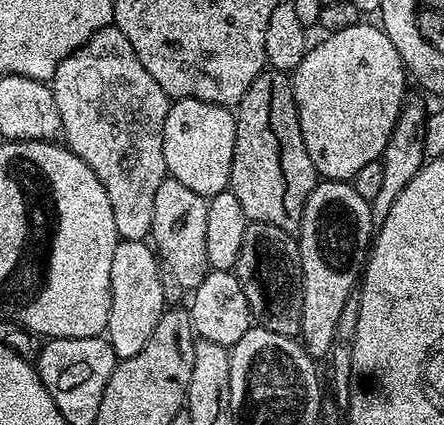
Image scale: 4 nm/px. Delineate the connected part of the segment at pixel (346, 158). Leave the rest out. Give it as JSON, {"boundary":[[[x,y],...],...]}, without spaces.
{"boundary":[[[360,22],[321,38],[323,40],[315,48],[314,45],[307,47],[303,60],[292,72],[300,134],[308,150],[308,158],[312,158],[319,177],[350,182],[363,166],[368,166],[368,162],[381,160],[408,100],[408,73],[396,46],[392,46],[392,38],[388,38],[388,34],[377,23]]]}

